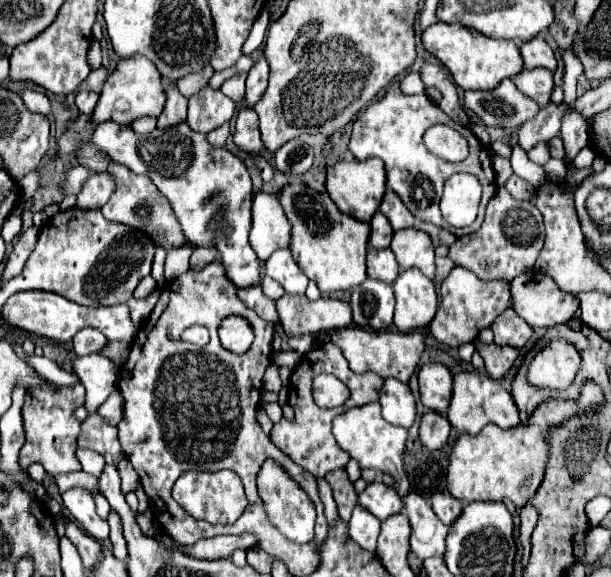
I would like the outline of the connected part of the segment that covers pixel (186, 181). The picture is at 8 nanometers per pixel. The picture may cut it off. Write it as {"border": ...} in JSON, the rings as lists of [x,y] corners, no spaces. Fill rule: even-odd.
{"border":[[[106,120],[96,126],[92,142],[112,160],[132,168],[136,174],[146,174],[170,200],[184,236],[196,246],[218,250],[228,278],[238,288],[260,284],[258,256],[248,242],[252,182],[244,162],[236,154],[228,148],[212,146],[206,134],[192,130],[186,122],[172,128],[156,128],[150,134],[138,134],[130,124]],[[218,214],[222,214],[222,218],[218,220],[216,230],[210,230],[208,224],[216,220]],[[224,230],[230,230],[228,238],[220,236]]]}

